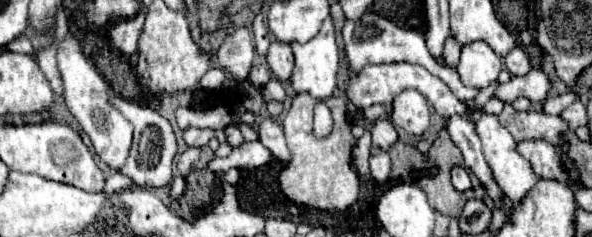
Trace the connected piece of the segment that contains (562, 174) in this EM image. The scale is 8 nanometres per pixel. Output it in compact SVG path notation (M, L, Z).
M522 140L518 142L518 152L530 160L530 166L540 178L554 178L562 182L568 180L560 154L548 140Z

